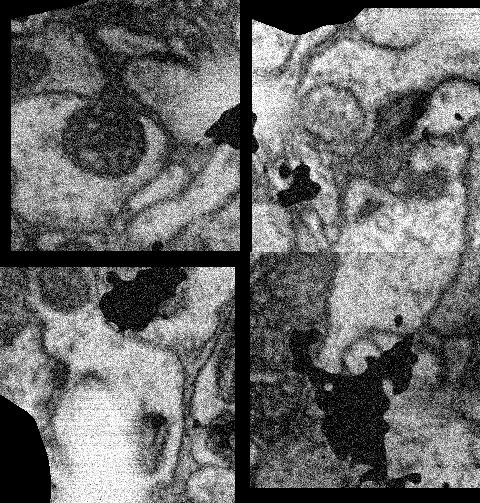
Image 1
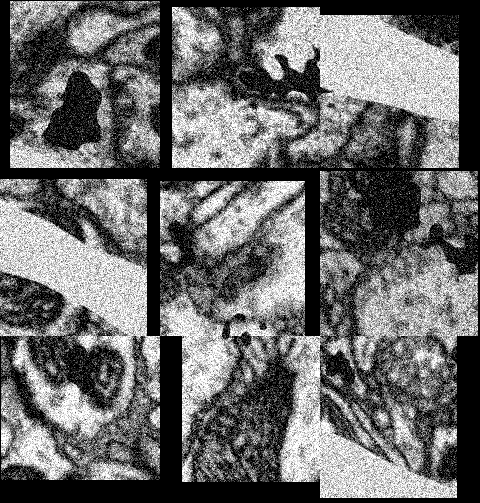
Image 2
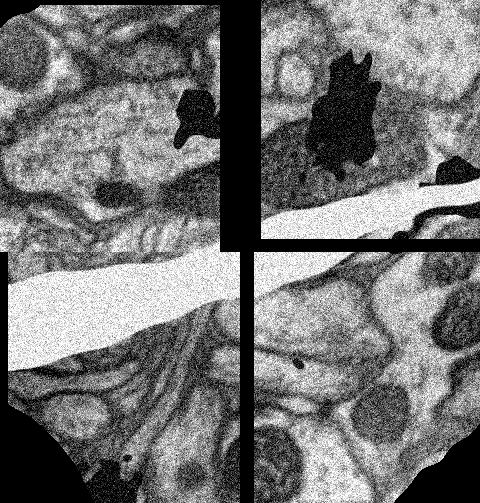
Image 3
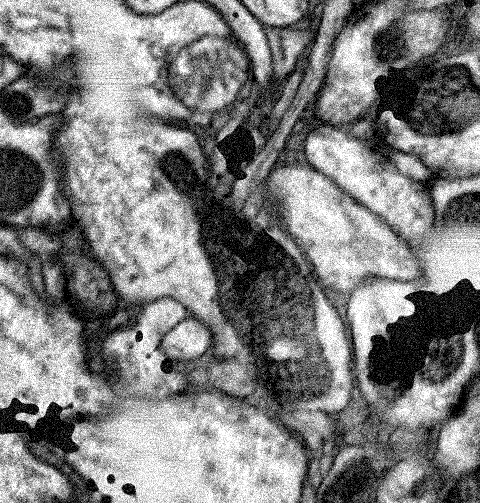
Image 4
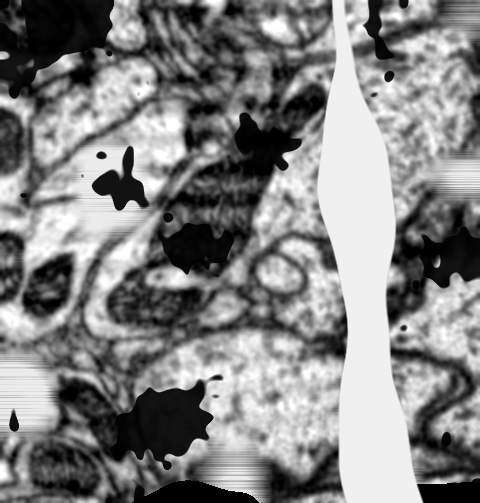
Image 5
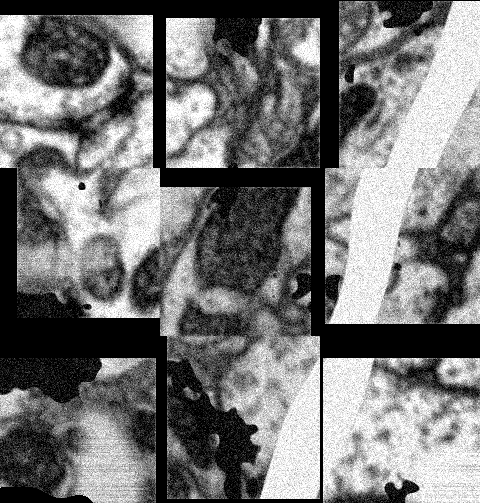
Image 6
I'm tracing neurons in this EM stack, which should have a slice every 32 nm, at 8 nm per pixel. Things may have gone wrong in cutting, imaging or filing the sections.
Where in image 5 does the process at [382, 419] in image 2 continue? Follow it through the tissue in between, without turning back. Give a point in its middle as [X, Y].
[224, 74]

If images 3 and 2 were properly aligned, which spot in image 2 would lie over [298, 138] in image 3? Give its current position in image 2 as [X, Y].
[262, 477]

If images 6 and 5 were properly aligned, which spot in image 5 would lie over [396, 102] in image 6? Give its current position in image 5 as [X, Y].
[386, 100]

